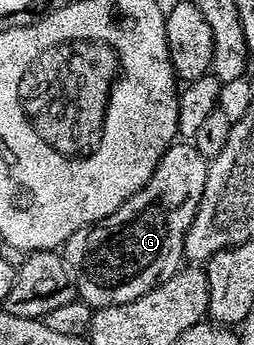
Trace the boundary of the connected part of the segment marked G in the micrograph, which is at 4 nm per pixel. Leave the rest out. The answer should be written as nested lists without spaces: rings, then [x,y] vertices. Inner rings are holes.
[[[175,143],[166,150],[158,161],[156,171],[148,179],[148,183],[140,191],[136,191],[128,200],[120,207],[116,207],[116,211],[112,211],[112,215],[108,215],[99,221],[93,221],[91,225],[86,225],[80,231],[76,231],[64,246],[64,256],[66,266],[70,268],[74,274],[74,287],[77,296],[81,300],[86,301],[91,307],[101,307],[104,305],[119,305],[120,303],[132,303],[132,299],[140,299],[140,295],[144,295],[148,291],[152,291],[160,283],[164,283],[168,279],[172,279],[172,275],[183,268],[184,265],[184,243],[186,242],[186,233],[190,230],[190,225],[194,221],[194,216],[198,210],[198,204],[202,202],[202,196],[206,190],[206,171],[208,168],[207,158],[200,155],[200,151],[192,143]]]

